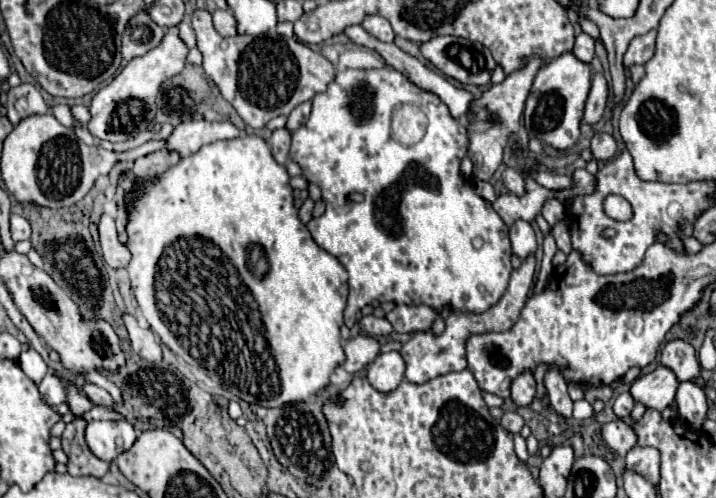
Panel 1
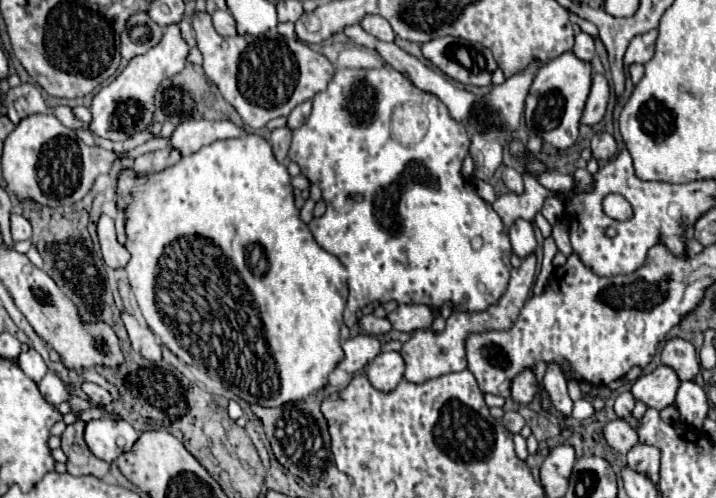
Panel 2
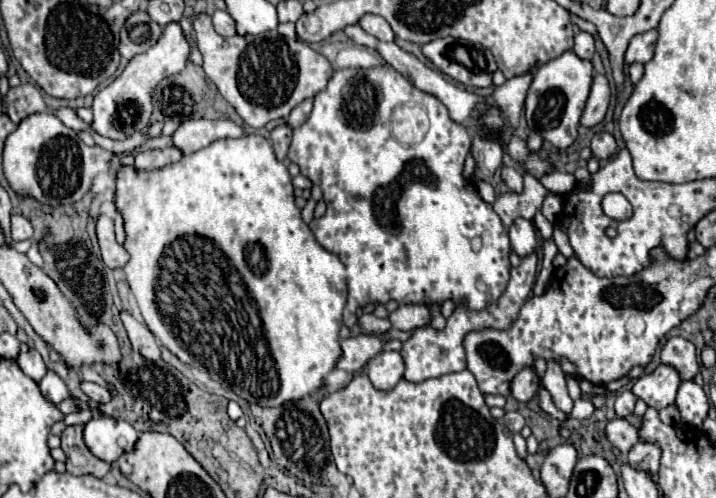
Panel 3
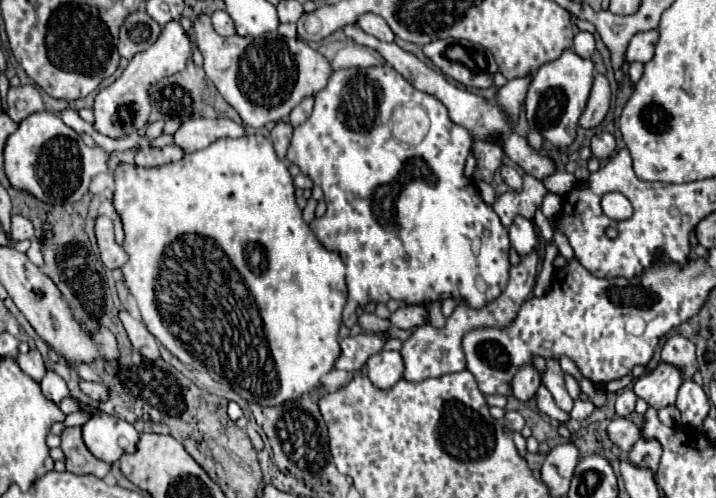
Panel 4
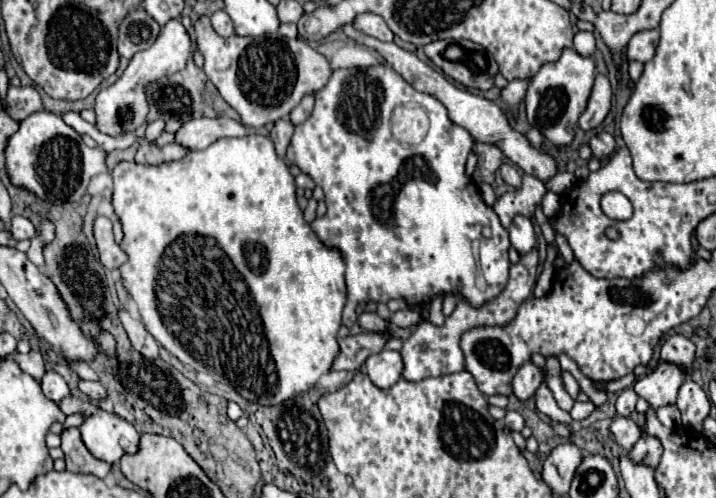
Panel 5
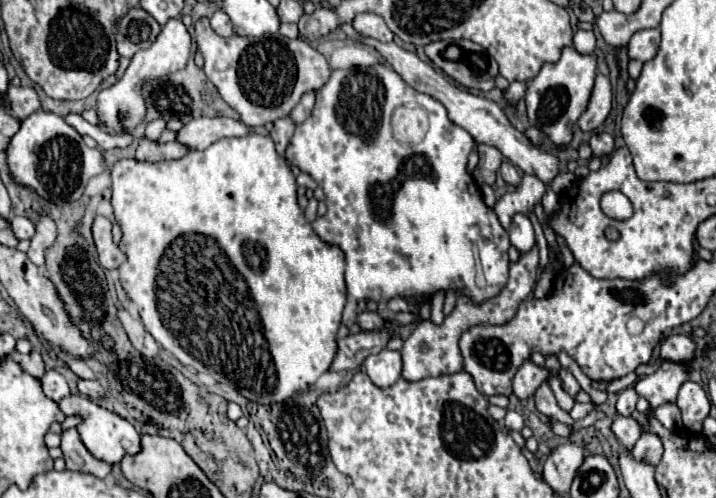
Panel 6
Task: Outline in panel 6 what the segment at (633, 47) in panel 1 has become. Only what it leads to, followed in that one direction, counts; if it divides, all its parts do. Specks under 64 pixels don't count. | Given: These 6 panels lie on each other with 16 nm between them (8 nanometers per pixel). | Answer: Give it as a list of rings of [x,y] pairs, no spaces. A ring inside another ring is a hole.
[[[658,28],[640,30],[628,42],[628,58],[648,62],[656,56],[658,44],[660,44],[660,30]]]

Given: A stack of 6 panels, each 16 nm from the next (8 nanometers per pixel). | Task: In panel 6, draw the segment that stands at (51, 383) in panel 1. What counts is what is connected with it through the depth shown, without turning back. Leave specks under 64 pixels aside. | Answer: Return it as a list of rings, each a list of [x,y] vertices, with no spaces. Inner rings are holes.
[[[48,370],[48,372],[42,376],[40,384],[42,384],[44,394],[46,394],[50,400],[54,400],[54,402],[60,402],[64,396],[70,396],[70,388],[68,388],[68,384],[66,384],[66,378],[64,378],[62,374],[58,374],[56,370]]]

